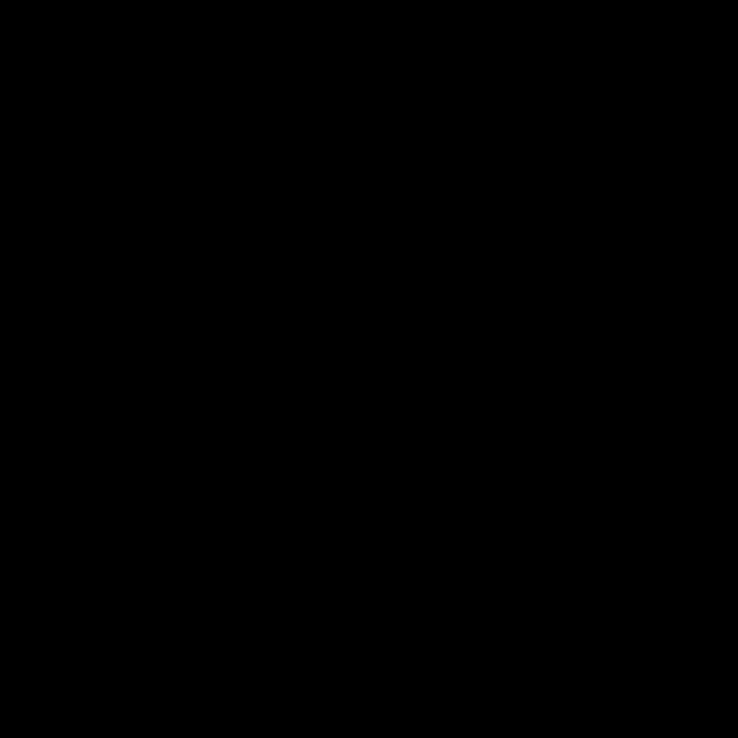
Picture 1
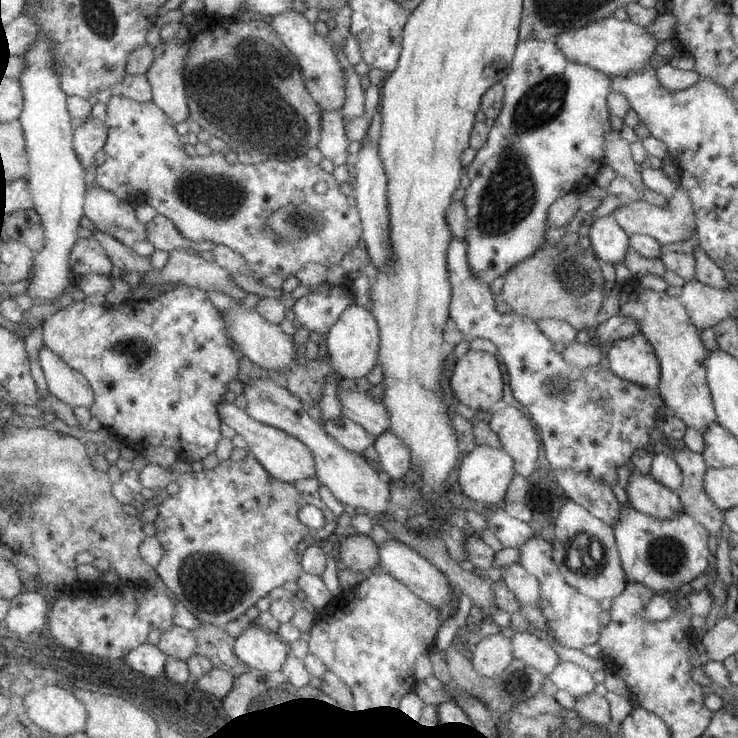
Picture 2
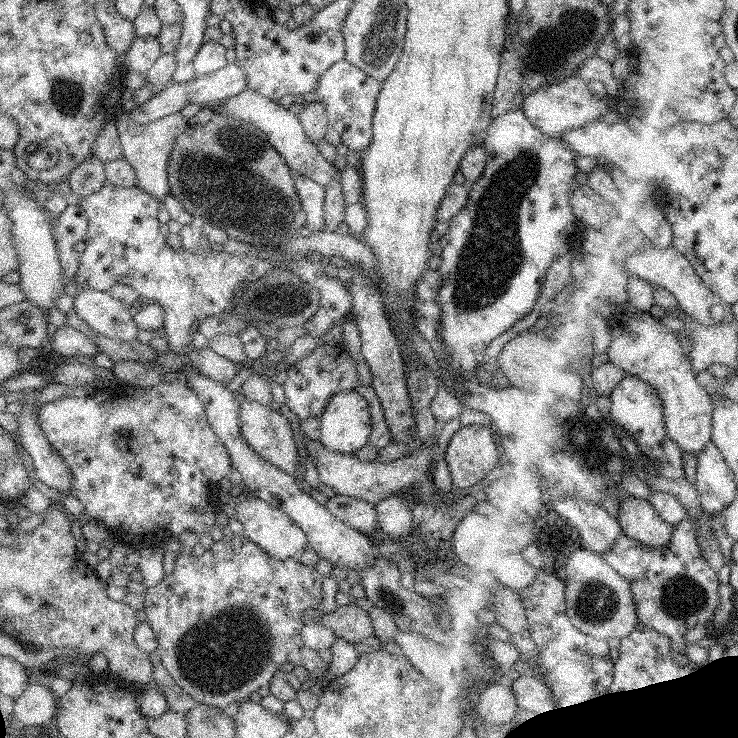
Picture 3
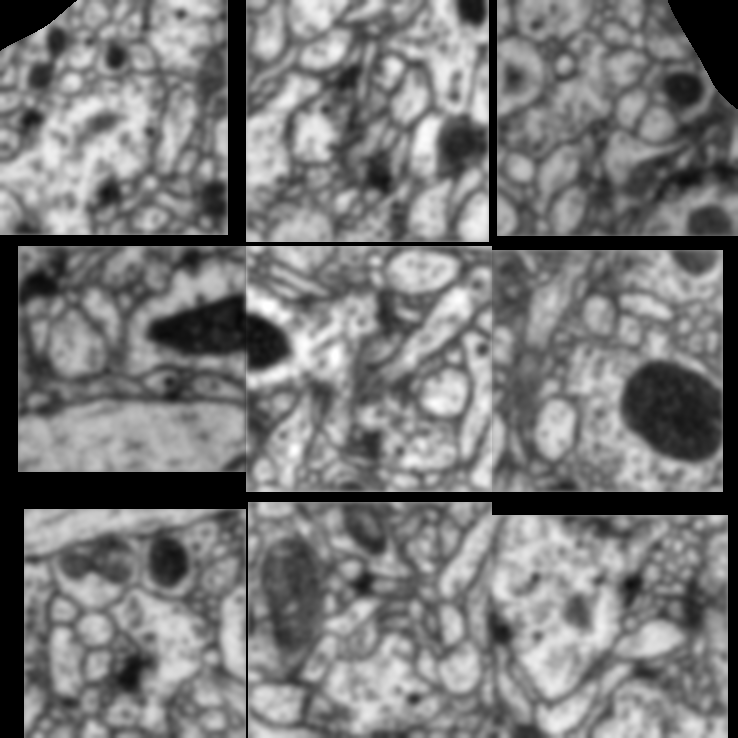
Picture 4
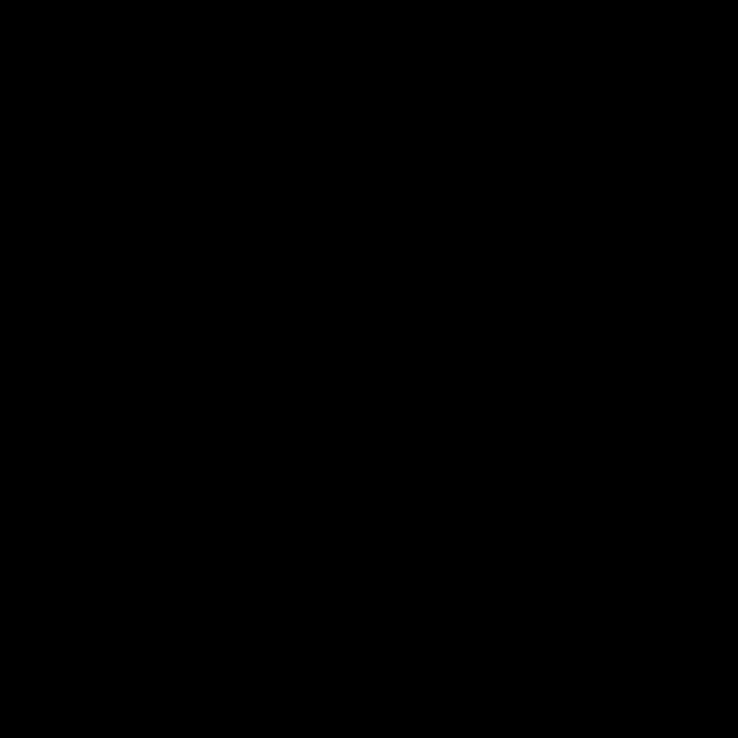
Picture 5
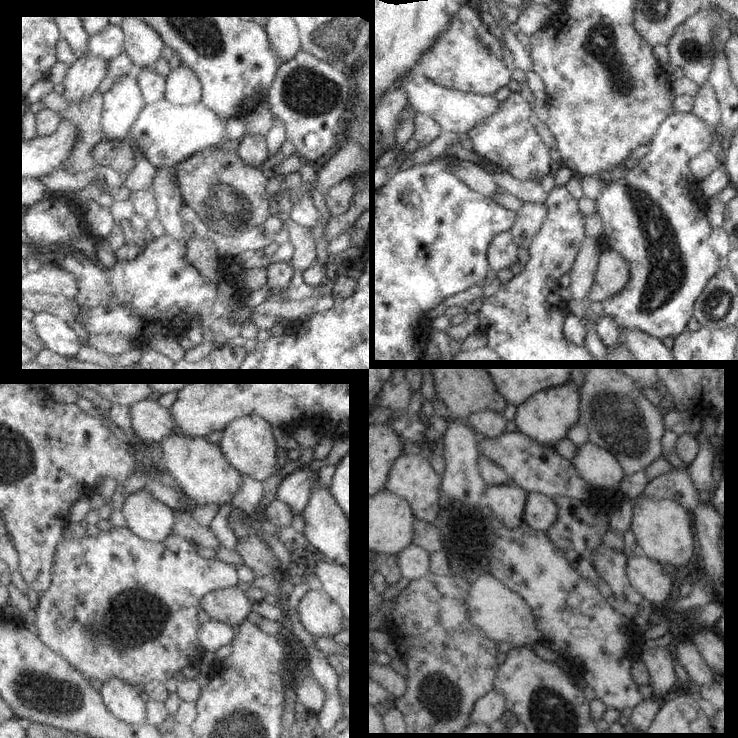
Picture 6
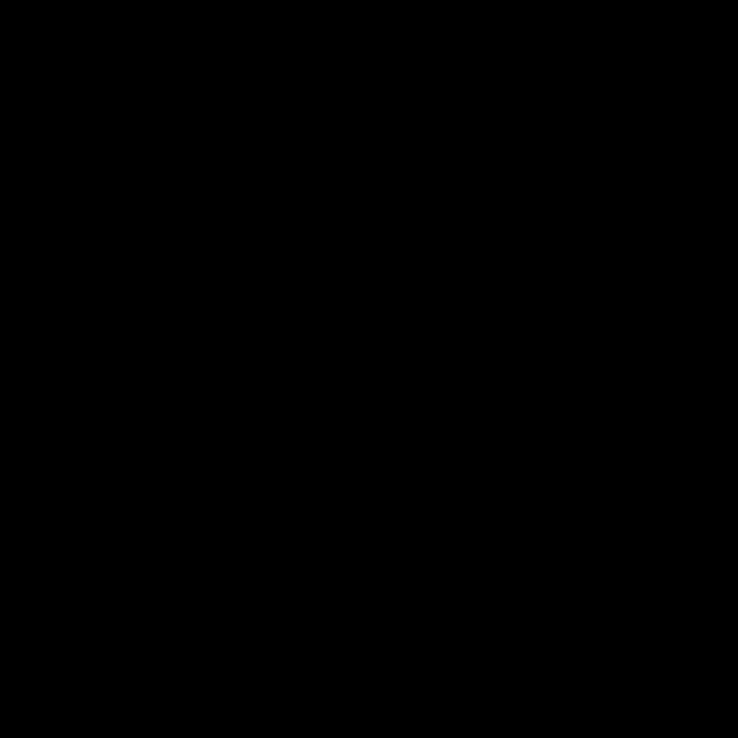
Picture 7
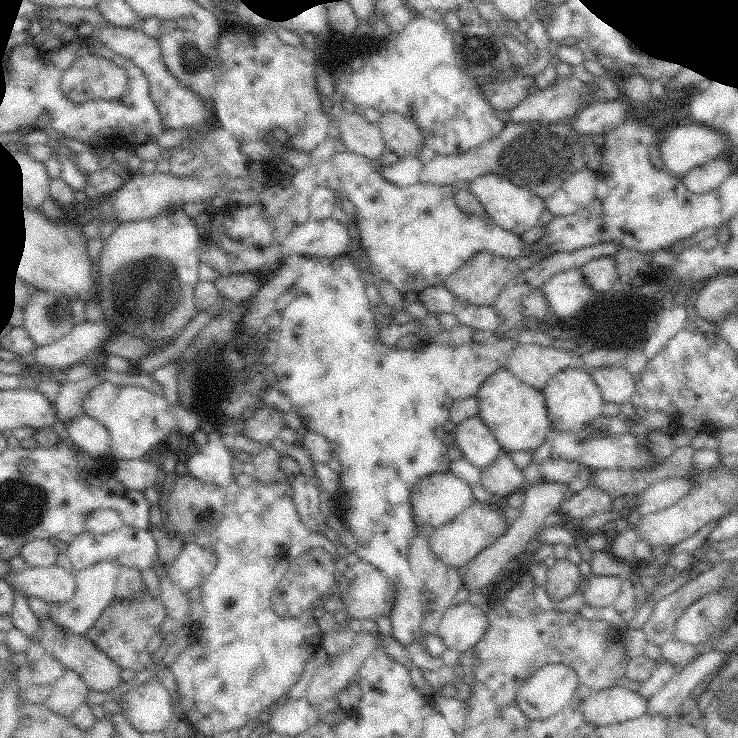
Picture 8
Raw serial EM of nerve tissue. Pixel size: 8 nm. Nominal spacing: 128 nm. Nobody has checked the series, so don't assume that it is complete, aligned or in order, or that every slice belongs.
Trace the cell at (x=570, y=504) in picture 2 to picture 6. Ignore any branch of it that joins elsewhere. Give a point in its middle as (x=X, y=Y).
(x=504, y=617)

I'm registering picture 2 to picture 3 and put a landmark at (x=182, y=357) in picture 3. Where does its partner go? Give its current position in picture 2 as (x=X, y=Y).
(x=196, y=274)

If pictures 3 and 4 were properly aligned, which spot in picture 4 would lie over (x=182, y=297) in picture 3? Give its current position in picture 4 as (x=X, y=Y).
(x=404, y=612)

